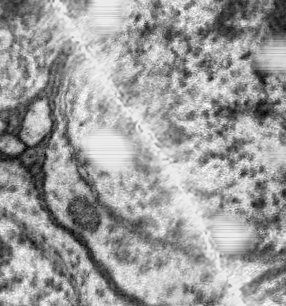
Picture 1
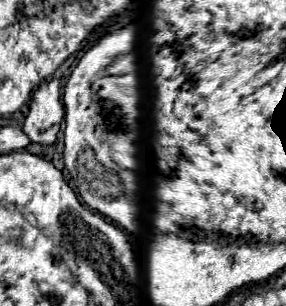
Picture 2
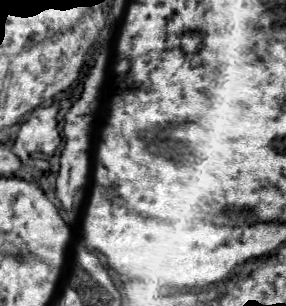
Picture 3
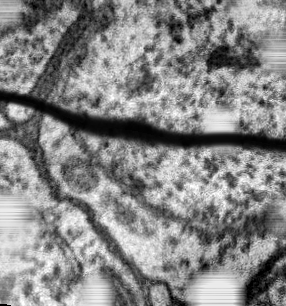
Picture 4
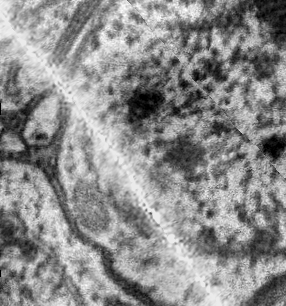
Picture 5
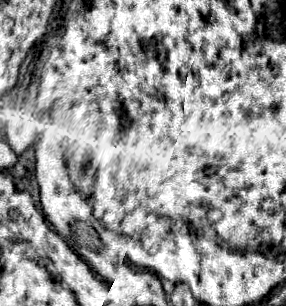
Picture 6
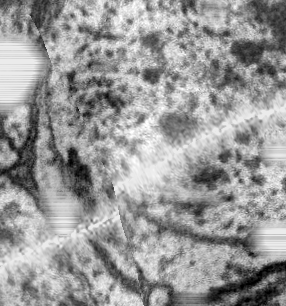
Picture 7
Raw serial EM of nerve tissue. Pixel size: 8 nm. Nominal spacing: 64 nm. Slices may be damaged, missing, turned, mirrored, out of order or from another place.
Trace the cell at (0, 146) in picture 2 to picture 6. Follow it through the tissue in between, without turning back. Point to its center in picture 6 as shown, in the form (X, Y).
(2, 158)

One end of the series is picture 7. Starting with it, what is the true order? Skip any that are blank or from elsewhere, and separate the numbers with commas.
7, 6, 1, 4, 5, 3, 2

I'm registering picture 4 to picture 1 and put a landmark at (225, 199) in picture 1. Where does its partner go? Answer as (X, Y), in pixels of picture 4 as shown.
(232, 182)

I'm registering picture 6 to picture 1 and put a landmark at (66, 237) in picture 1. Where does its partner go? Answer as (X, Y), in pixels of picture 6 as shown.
(62, 249)

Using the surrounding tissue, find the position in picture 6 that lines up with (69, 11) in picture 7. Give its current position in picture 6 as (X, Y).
(75, 23)

